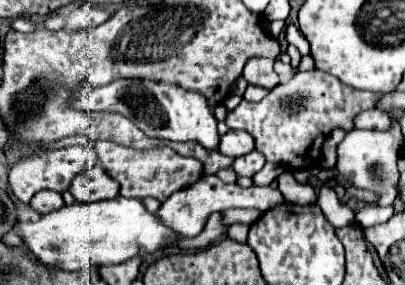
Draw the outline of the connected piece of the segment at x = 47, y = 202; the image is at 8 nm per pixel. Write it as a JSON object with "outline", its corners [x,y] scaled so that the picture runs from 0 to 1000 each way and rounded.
{"outline":[[[101,670],[101,677],[86,677],[81,684],[81,705],[77,705],[77,726],[91,740],[91,747],[126,747],[136,733],[151,733],[160,712],[156,712],[156,691],[151,677],[141,670]]]}

